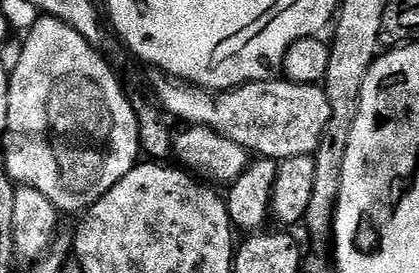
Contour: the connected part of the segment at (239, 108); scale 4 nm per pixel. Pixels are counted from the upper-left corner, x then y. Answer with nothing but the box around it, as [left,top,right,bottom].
[151,71,330,163]

